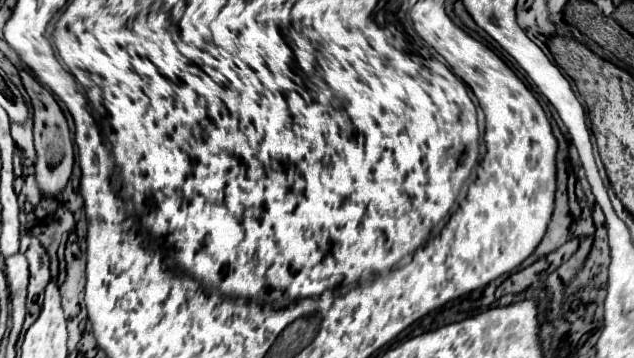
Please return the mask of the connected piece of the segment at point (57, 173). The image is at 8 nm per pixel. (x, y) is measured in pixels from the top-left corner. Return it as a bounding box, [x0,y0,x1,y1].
[21,73,73,195]

